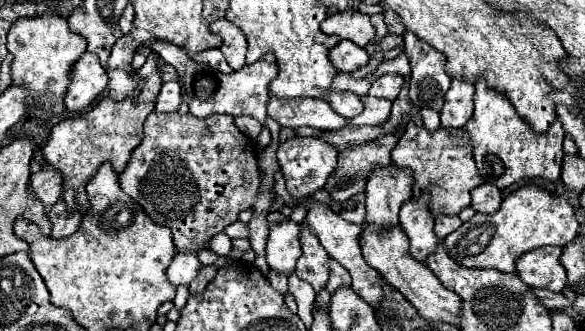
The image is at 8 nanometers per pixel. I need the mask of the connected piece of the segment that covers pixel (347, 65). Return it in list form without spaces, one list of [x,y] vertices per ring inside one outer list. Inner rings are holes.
[[[340,40],[338,46],[334,46],[330,52],[330,60],[340,72],[354,72],[358,68],[368,66],[370,62],[368,52],[350,40]]]

